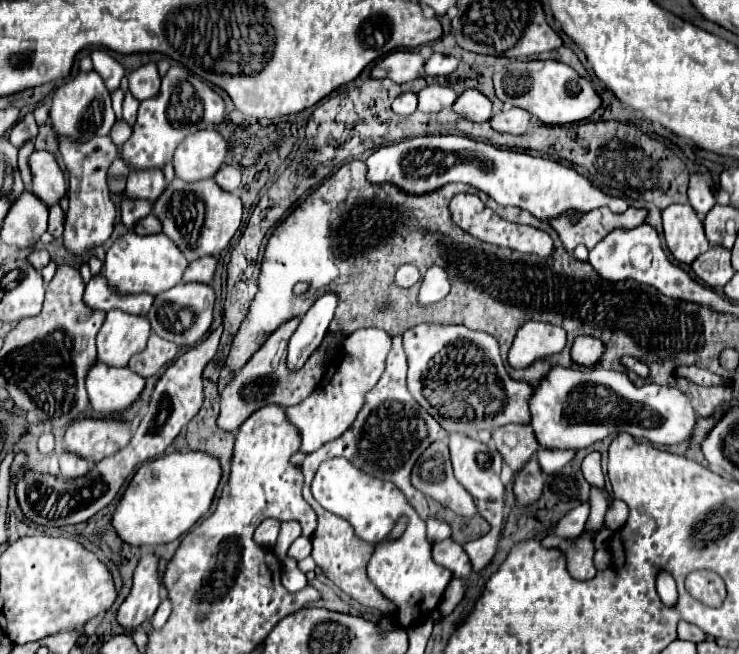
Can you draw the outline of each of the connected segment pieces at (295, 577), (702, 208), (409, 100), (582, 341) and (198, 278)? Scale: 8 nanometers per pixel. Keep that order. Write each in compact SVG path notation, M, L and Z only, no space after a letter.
M288 556L282 562L281 583L285 590L296 593L303 589L305 584L308 584L306 575L299 570L297 560Z
M693 174L691 176L691 182L689 182L689 204L693 206L693 210L697 212L697 216L701 220L715 206L715 196L713 196L709 184L705 182L705 178L701 174Z
M415 92L399 94L393 100L393 112L397 112L397 114L413 114L415 110L417 110L417 94Z
M579 336L573 344L571 356L579 366L593 366L603 354L603 344L593 336Z
M213 256L197 258L197 260L193 260L187 266L187 270L183 274L183 282L203 282L203 284L209 284L213 280L215 266L217 266L217 260Z

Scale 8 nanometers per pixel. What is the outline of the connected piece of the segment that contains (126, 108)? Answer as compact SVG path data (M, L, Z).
M128 90L125 93L123 100L123 118L133 126L135 124L135 116L137 116L137 111L139 107L139 101L135 100L131 92Z

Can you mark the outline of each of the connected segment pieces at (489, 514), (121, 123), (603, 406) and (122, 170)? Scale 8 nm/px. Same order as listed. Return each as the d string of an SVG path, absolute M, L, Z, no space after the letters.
M451 434L449 436L449 450L451 450L451 462L453 462L453 470L455 470L455 478L467 488L467 492L475 498L477 504L477 512L487 518L487 522L493 526L491 528L491 538L495 540L501 532L501 524L503 524L503 492L505 486L499 480L499 472L503 466L503 458L497 452L497 448L493 448L493 444L483 444L479 440L473 440L469 436L463 434Z
M121 118L121 120L117 120L115 122L115 126L111 128L111 140L117 144L117 146L123 146L127 140L129 140L129 136L131 136L131 132L133 132L133 128Z
M553 366L545 378L533 388L529 398L531 410L531 426L535 430L537 442L543 448L585 448L607 436L615 436L619 432L629 432L633 438L649 440L651 444L677 444L689 438L697 414L689 404L689 398L673 386L661 384L643 384L635 386L625 372L605 370L601 366L595 368L563 368Z
M117 159L109 167L107 178L116 178L119 176L123 176L124 178L127 178L128 173L129 173L129 169L126 166L126 164L121 159Z

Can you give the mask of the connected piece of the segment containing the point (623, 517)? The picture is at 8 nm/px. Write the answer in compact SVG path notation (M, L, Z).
M613 500L613 504L611 504L611 508L607 510L607 514L605 514L605 520L603 520L603 524L605 524L605 528L607 530L619 530L625 522L627 522L627 506L621 502L621 500Z

